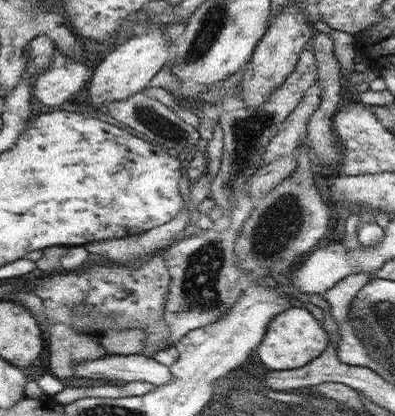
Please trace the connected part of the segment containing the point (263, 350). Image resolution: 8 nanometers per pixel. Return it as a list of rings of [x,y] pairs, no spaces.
[[[292,306],[269,322],[258,348],[259,360],[271,370],[293,370],[309,364],[329,346],[328,333],[306,308]]]

